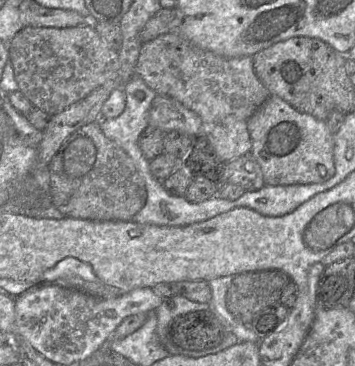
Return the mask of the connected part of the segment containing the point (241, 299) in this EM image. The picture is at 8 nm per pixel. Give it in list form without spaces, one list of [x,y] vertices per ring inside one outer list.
[[[279,270],[239,274],[228,288],[226,307],[238,322],[249,326],[258,312],[279,302],[283,288],[290,281]]]

